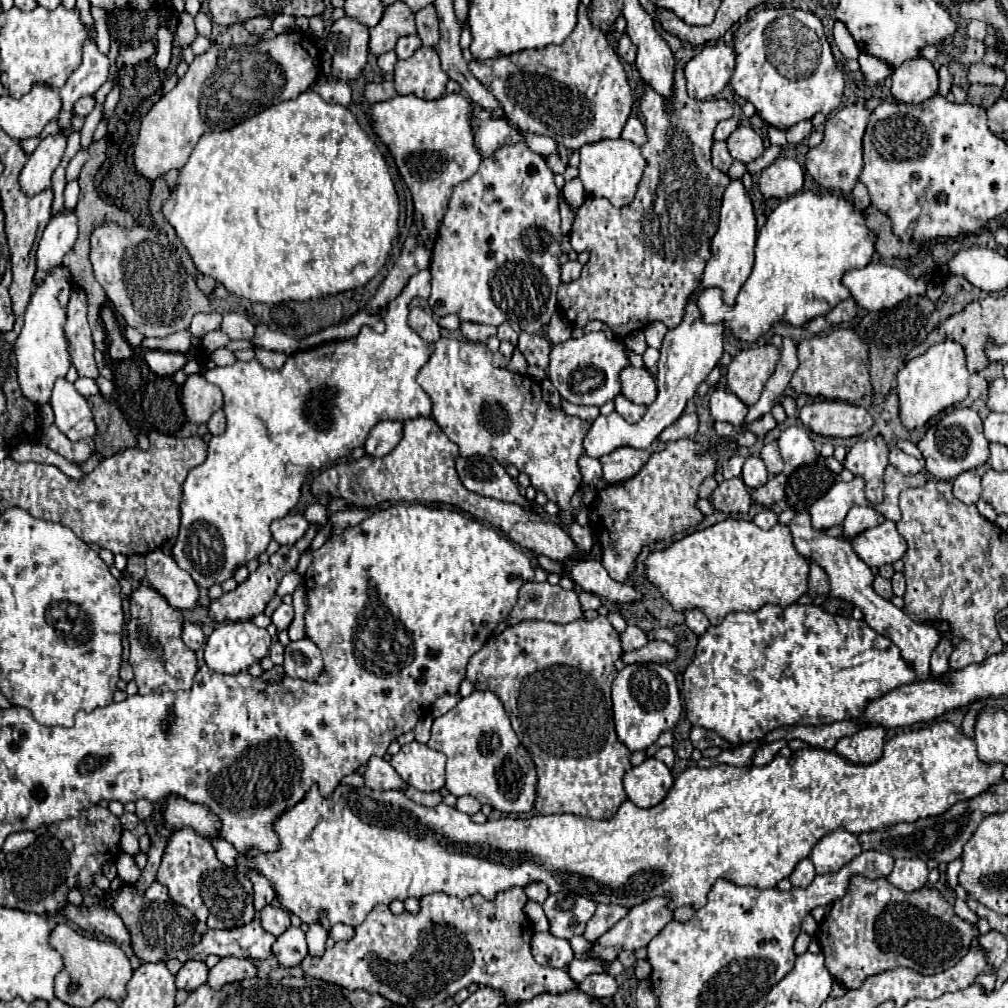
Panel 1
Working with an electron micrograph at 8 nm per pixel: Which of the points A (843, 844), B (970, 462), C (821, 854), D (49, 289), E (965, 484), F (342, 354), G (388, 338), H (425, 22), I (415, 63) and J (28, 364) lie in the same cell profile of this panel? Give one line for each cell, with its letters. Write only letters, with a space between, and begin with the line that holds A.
A C
B
D J
E
F G
H
I

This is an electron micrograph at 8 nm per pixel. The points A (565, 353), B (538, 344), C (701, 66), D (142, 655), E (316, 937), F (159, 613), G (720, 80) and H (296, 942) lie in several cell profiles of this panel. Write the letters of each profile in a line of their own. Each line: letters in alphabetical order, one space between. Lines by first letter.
A
B
C G
D F
E
H

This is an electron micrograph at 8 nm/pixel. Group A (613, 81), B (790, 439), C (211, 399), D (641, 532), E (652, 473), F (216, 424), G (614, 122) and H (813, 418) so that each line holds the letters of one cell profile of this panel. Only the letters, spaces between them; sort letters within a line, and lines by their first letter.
A G
B
C
D E
F
H

